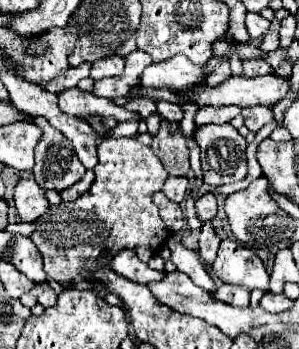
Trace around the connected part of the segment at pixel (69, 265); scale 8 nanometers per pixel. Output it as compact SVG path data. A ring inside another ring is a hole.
M103 138L97 146L97 156L99 162L93 168L95 182L89 192L75 202L51 206L49 214L35 224L37 230L31 236L43 256L45 272L65 288L73 288L71 280L75 274L89 278L89 274L85 274L87 258L111 262L111 258L105 258L105 252L131 248L141 260L149 260L171 236L157 206L151 202L151 196L159 192L167 180L167 172L155 158L153 150L143 146L137 138Z

